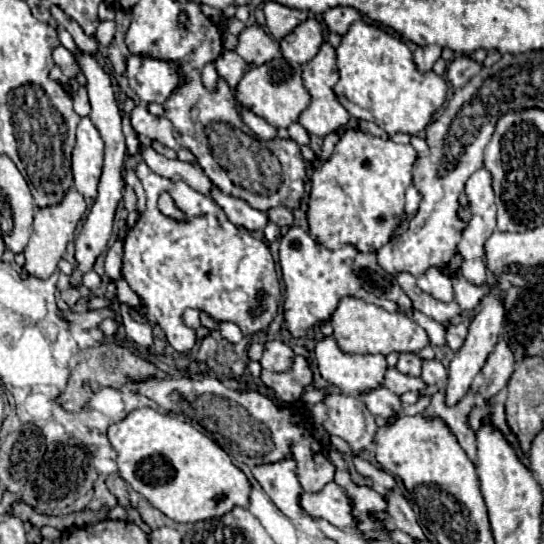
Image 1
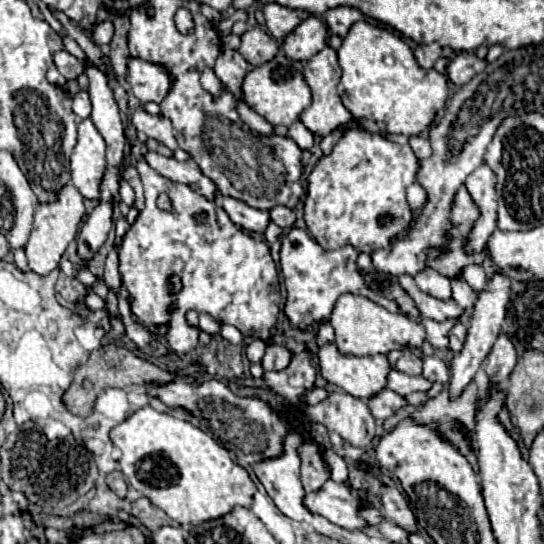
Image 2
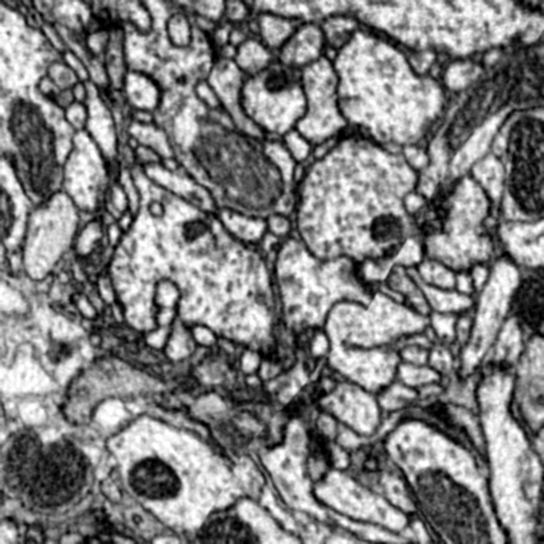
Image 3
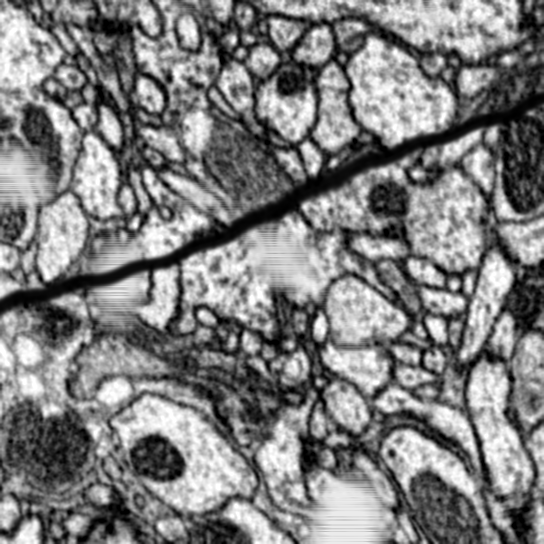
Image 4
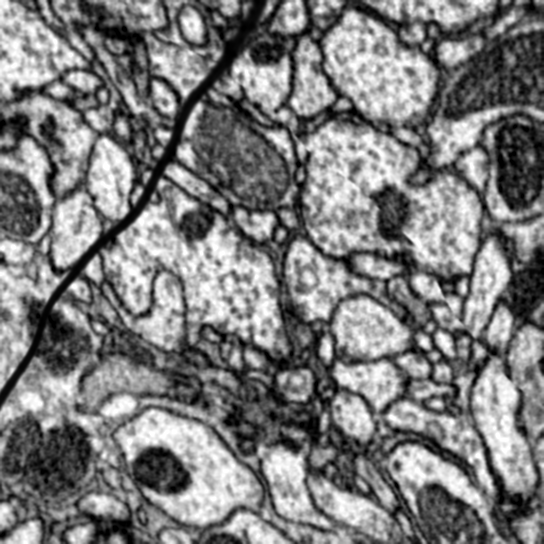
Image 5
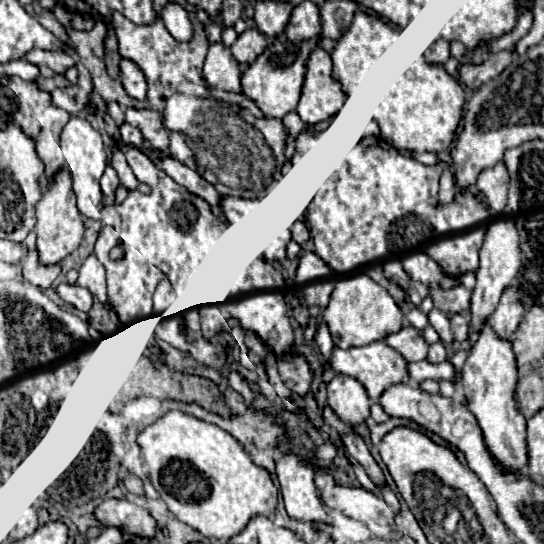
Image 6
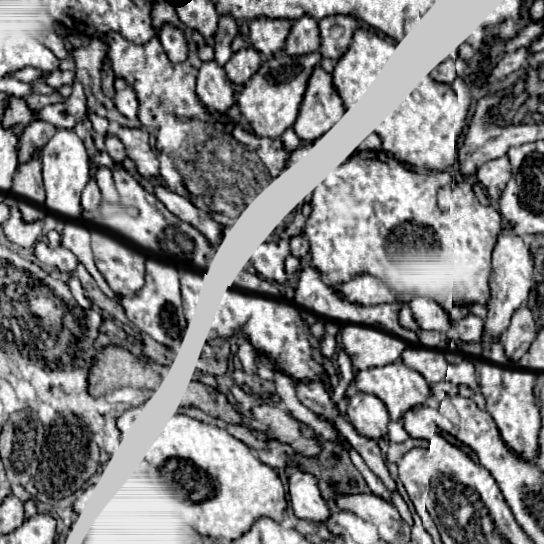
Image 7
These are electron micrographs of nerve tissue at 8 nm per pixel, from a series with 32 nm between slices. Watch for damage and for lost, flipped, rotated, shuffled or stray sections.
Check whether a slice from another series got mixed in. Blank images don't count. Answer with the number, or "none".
none

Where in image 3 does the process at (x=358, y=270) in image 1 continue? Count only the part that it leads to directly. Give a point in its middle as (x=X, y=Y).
(x=395, y=276)

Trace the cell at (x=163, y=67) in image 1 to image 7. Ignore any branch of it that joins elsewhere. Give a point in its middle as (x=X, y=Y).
(x=127, y=105)

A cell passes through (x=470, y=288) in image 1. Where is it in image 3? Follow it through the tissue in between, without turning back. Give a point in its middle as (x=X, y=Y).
(x=465, y=285)

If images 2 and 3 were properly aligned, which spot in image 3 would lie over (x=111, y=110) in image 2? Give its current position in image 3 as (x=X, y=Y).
(x=106, y=119)

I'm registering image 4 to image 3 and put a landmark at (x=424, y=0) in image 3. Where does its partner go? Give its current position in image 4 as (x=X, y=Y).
(x=434, y=3)

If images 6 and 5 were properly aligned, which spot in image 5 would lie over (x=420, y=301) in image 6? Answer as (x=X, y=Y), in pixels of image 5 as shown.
(x=425, y=321)

